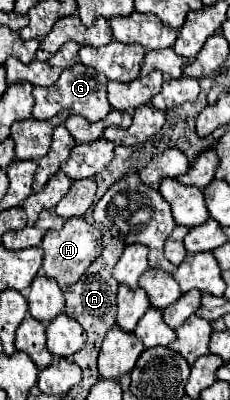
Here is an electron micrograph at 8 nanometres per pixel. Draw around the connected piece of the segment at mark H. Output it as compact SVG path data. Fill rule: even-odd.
M75 216L75 218L69 218L61 230L49 230L43 236L41 248L45 250L43 272L47 276L55 278L59 282L59 288L67 288L67 286L75 284L85 274L85 270L91 266L91 262L97 260L99 254L103 252L101 230L93 224L89 224L85 218Z

